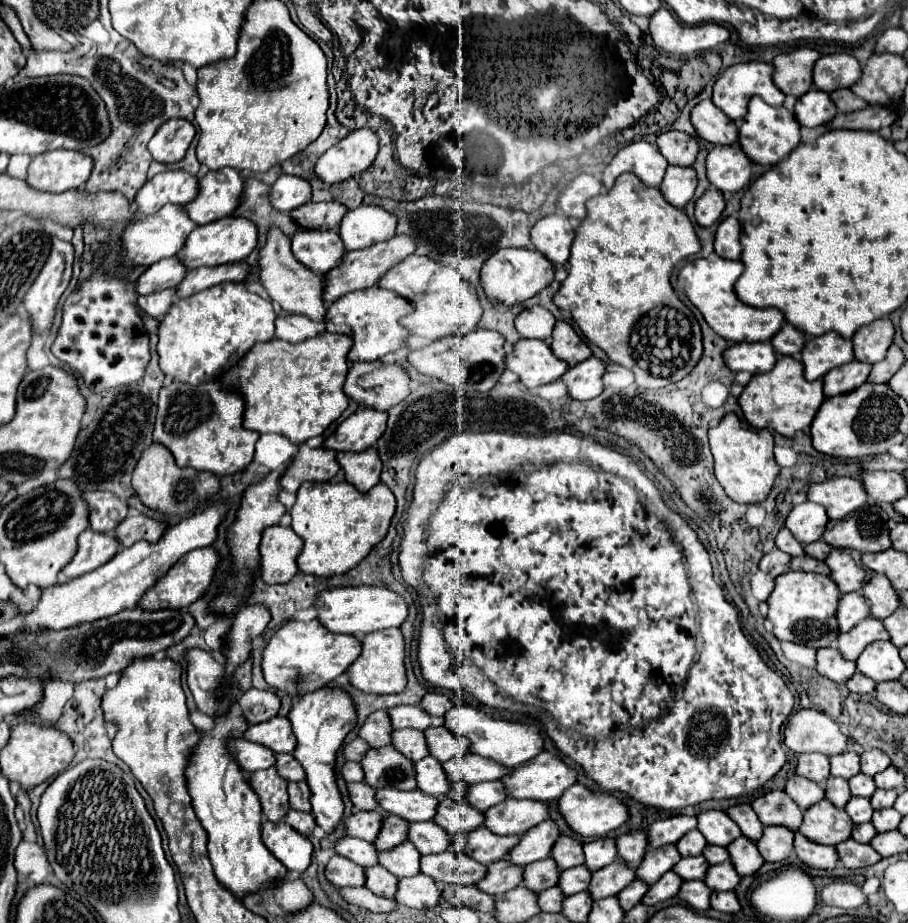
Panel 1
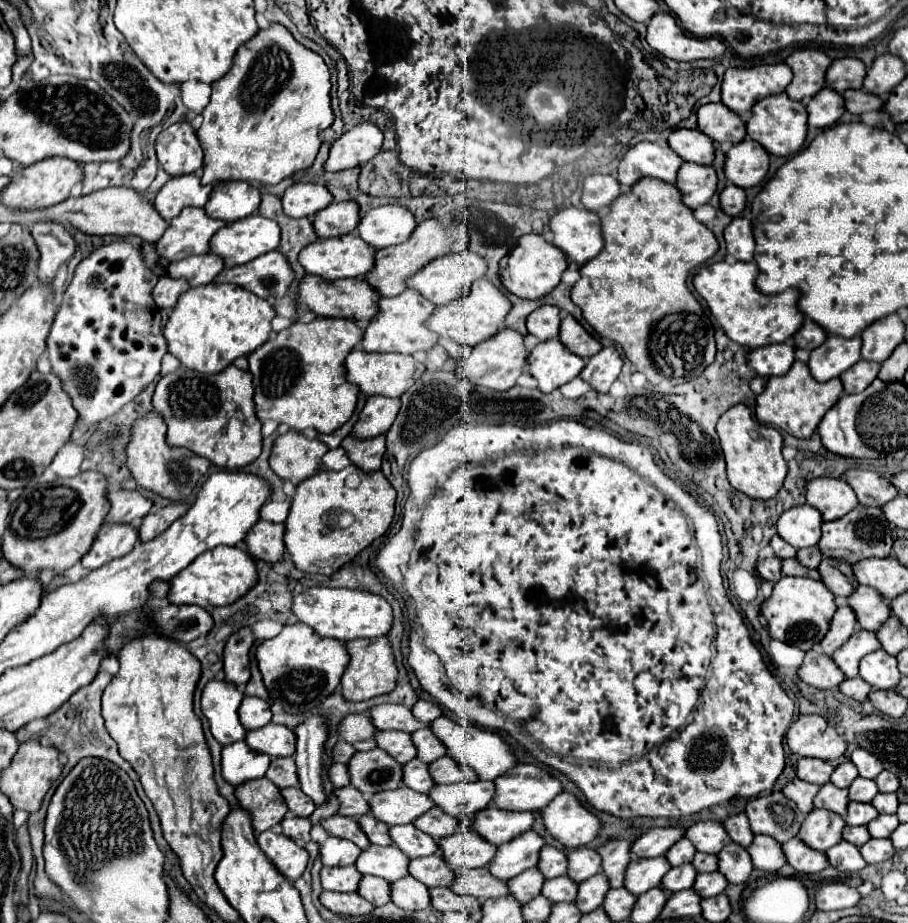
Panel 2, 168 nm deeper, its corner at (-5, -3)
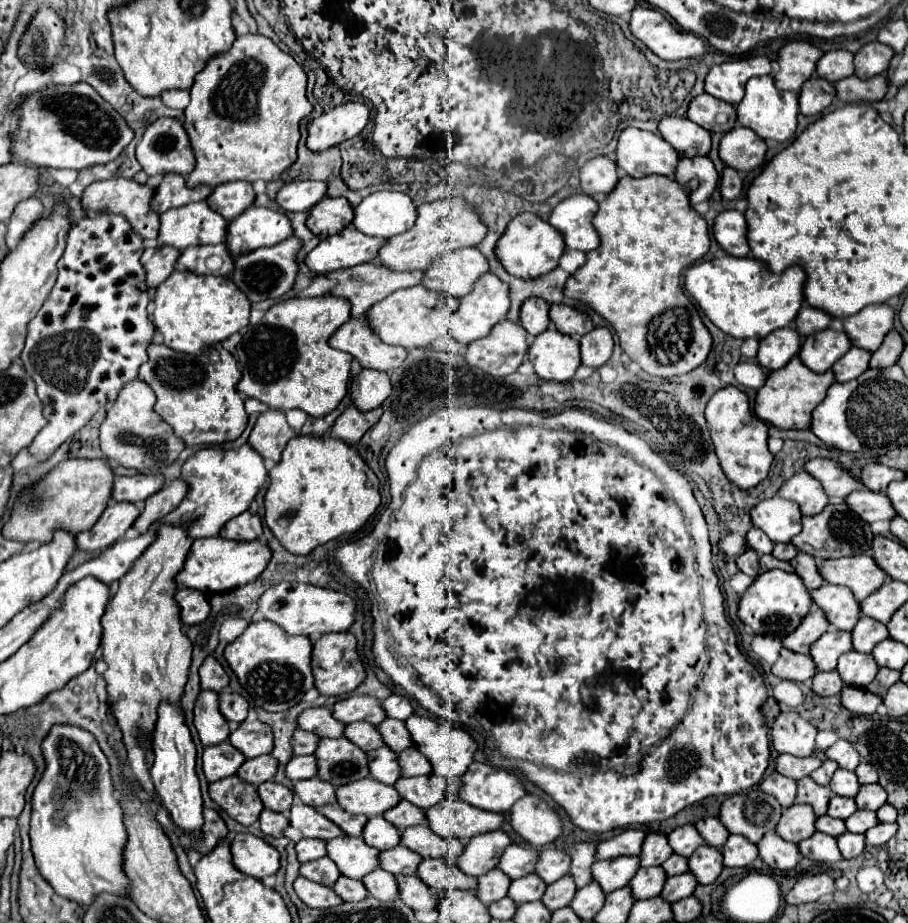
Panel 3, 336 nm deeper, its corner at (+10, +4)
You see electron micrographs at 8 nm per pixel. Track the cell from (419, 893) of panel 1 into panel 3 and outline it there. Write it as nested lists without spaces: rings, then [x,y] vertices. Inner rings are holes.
[[[376,868],[374,872],[370,872],[368,876],[362,878],[366,890],[370,896],[378,898],[378,900],[384,900],[384,902],[392,902],[396,898],[400,898],[400,888],[398,888],[398,882],[396,882],[396,876],[382,870],[382,868]]]

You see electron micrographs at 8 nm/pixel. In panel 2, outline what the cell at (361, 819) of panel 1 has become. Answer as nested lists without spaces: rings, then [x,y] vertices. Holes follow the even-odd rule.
[[[333,815],[321,821],[321,827],[325,829],[327,835],[331,837],[341,837],[341,839],[349,839],[353,841],[359,849],[365,849],[367,845],[371,845],[365,837],[365,833],[359,829],[359,823],[353,817],[343,817],[343,815]]]

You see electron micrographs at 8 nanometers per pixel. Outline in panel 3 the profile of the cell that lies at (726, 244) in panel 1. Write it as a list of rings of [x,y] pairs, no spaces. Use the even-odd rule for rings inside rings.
[[[724,210],[714,220],[714,238],[720,248],[730,256],[748,256],[750,248],[746,242],[744,214],[738,210]]]

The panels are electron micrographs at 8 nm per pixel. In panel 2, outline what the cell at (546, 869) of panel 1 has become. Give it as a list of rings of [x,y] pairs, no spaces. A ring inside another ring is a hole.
[[[533,867],[533,869],[527,869],[523,875],[517,875],[515,879],[509,879],[507,887],[509,887],[509,893],[515,899],[519,899],[521,905],[525,905],[541,893],[543,881],[545,881],[543,875],[539,875],[539,871]]]

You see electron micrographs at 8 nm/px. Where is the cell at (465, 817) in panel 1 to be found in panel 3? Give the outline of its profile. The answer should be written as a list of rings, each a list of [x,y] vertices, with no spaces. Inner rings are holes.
[[[402,800],[396,808],[384,812],[386,820],[390,820],[396,828],[404,830],[408,826],[420,826],[420,824],[426,824],[426,816],[424,816],[424,810],[416,808],[414,804],[410,804],[408,800]]]

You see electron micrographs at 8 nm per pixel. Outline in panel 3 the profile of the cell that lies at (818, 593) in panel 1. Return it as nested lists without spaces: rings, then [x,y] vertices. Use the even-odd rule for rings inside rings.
[[[768,570],[768,572],[762,572],[754,580],[754,584],[742,594],[738,616],[744,624],[752,628],[754,634],[772,636],[780,640],[792,634],[800,626],[802,618],[810,612],[810,606],[812,606],[812,596],[798,574],[794,572],[788,574],[782,570]]]

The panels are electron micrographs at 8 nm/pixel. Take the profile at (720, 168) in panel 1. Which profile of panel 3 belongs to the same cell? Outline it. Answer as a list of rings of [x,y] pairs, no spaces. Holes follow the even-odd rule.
[[[736,126],[720,140],[720,158],[726,166],[738,172],[750,172],[764,162],[766,142],[754,136],[752,130]]]

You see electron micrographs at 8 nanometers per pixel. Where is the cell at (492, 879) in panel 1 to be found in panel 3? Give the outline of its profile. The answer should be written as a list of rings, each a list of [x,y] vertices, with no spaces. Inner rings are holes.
[[[422,860],[420,880],[432,890],[476,890],[476,878],[464,874],[450,860]]]

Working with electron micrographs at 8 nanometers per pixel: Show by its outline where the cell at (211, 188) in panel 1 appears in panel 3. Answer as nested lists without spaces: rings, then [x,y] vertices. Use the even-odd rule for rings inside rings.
[[[228,182],[216,186],[206,198],[206,202],[212,210],[216,210],[220,216],[224,216],[224,220],[230,222],[236,216],[240,216],[246,208],[250,208],[254,204],[254,198],[256,194],[252,190],[252,184]]]

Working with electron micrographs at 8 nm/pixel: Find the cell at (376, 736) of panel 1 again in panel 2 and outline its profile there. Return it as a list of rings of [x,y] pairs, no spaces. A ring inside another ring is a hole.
[[[355,713],[355,715],[347,715],[343,717],[343,721],[339,723],[339,737],[347,743],[351,743],[357,751],[367,751],[377,747],[375,745],[375,725],[369,723],[369,717],[363,713]]]

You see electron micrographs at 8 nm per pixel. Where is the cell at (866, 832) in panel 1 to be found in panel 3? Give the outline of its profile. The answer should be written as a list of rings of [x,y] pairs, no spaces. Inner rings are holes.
[[[820,816],[816,820],[816,830],[838,838],[846,832],[846,824],[844,824],[844,820],[836,820],[836,818],[830,818],[830,816]]]

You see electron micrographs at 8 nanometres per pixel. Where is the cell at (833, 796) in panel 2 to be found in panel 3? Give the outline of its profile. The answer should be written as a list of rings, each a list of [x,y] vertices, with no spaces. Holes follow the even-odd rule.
[[[804,778],[798,782],[798,794],[796,802],[798,804],[810,804],[816,812],[816,816],[824,816],[828,810],[832,790],[828,786],[816,784],[812,778]]]

